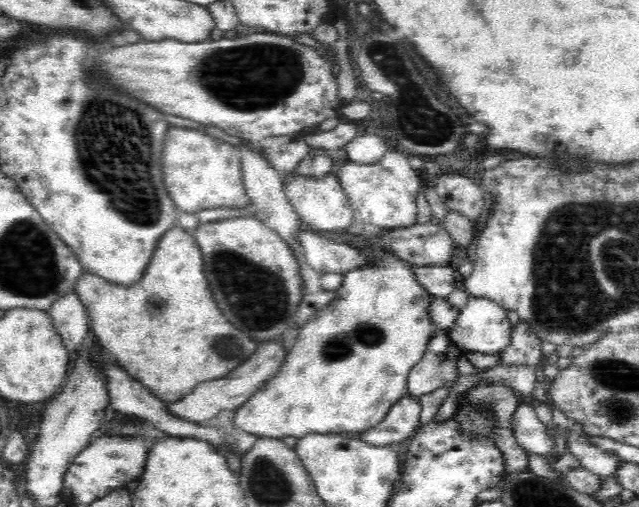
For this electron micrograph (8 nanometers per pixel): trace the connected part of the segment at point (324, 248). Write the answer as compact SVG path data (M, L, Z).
M298 232L298 244L304 251L308 265L319 275L323 273L350 272L364 266L370 259L346 244L339 244L320 233Z

